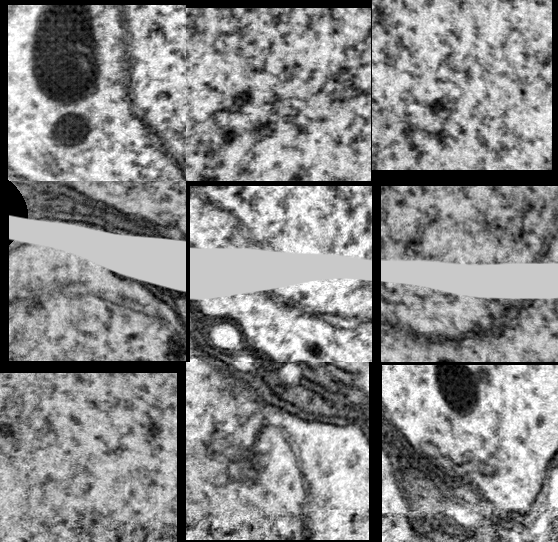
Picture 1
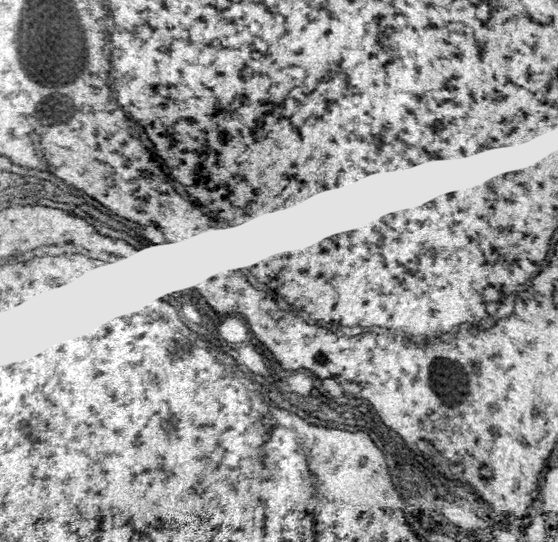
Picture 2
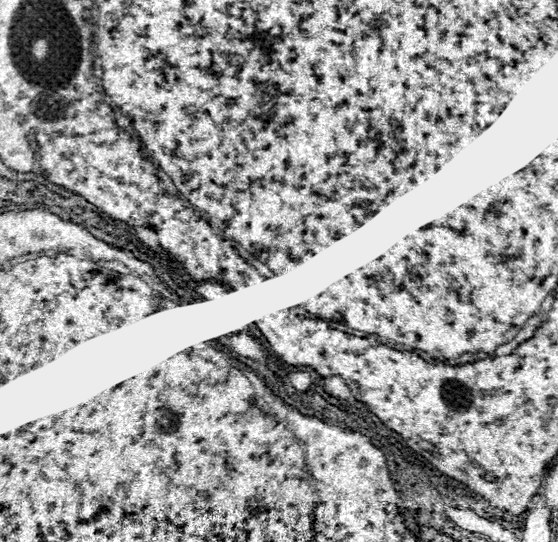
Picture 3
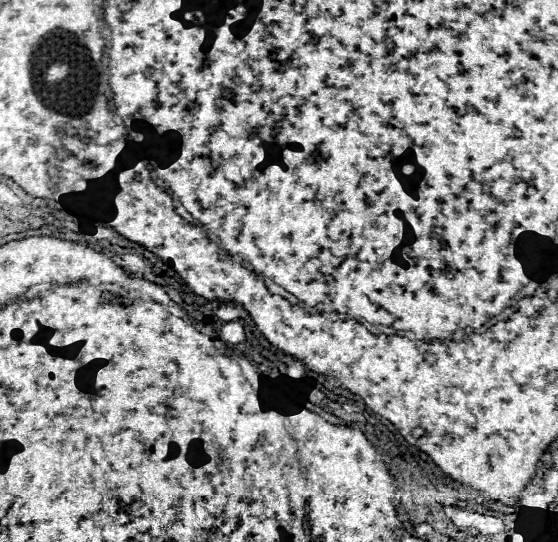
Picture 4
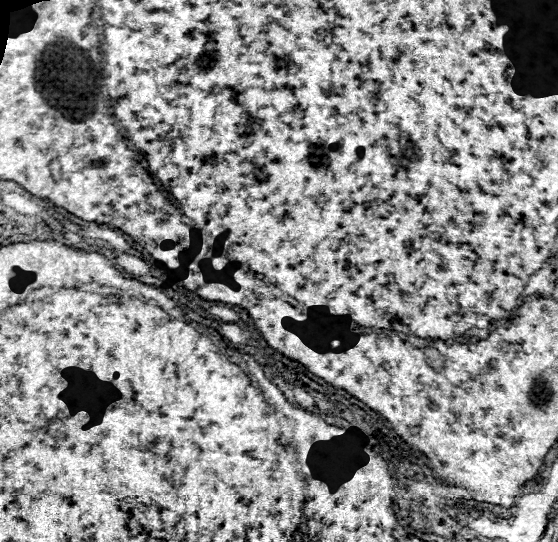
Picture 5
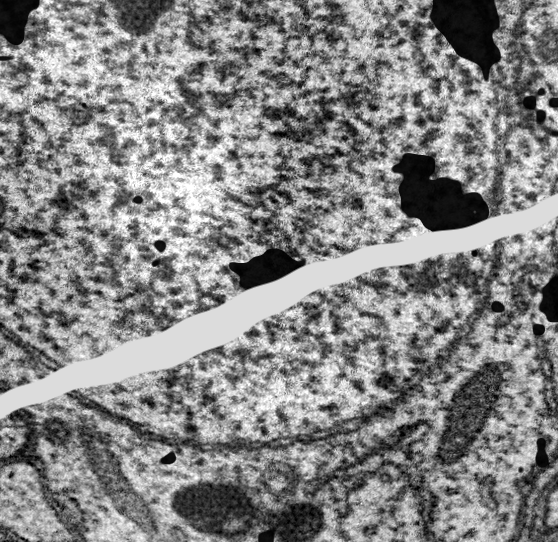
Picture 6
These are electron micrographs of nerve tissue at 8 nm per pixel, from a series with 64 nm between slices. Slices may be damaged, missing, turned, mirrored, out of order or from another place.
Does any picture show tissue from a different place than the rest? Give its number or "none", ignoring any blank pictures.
6

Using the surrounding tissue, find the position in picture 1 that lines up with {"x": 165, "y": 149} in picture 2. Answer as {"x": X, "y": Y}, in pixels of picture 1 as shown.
{"x": 179, "y": 152}

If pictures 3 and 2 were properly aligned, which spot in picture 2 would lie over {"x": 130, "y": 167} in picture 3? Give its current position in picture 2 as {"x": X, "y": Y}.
{"x": 136, "y": 170}

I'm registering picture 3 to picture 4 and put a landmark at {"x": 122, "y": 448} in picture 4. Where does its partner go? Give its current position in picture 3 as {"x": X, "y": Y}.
{"x": 128, "y": 458}

